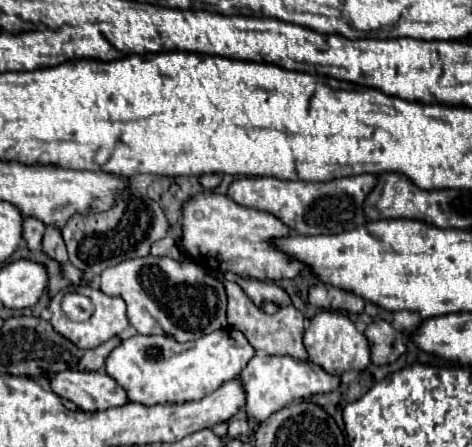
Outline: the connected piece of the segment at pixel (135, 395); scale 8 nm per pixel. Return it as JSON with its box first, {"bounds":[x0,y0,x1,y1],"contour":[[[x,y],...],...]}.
{"bounds":[104,327,254,405],"contour":[[[226,327],[216,333],[204,335],[196,341],[178,343],[168,335],[134,335],[122,341],[106,359],[104,369],[128,395],[128,401],[140,405],[172,405],[196,401],[222,383],[236,379],[240,369],[252,359],[254,349],[238,329]]]}

